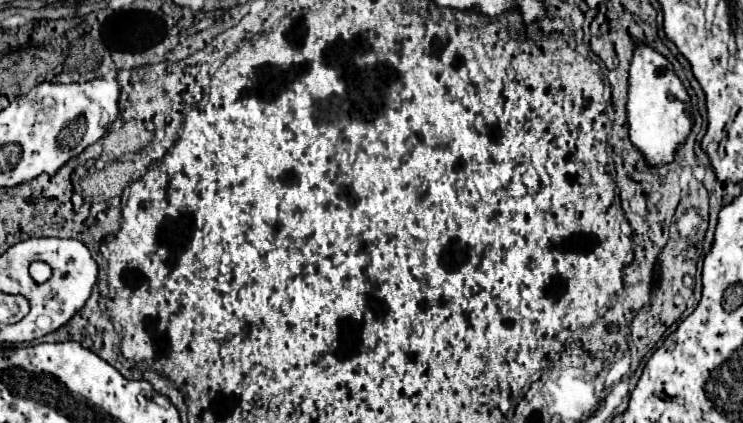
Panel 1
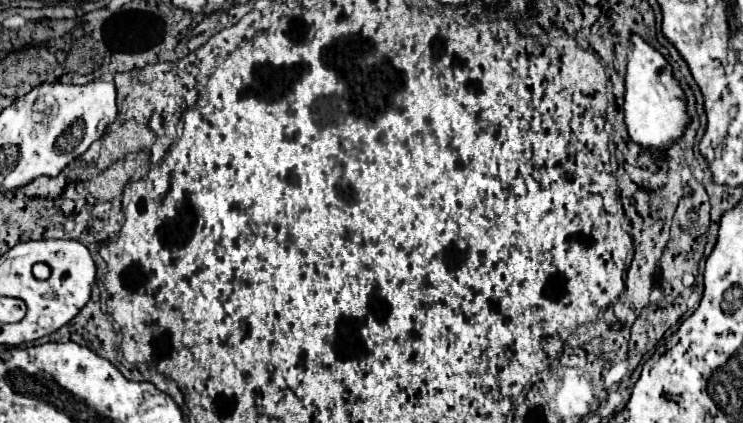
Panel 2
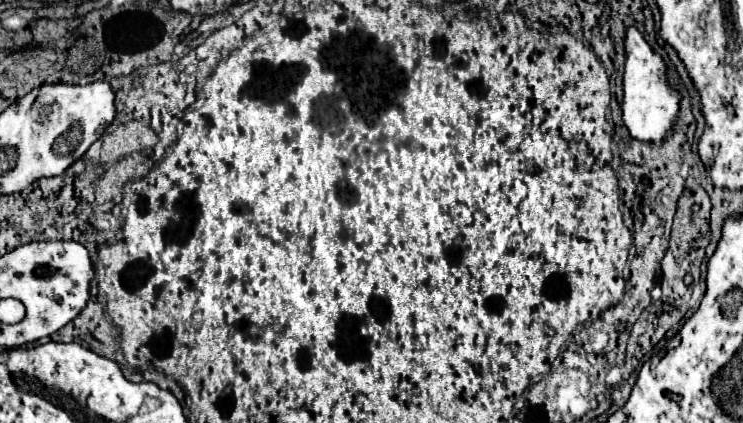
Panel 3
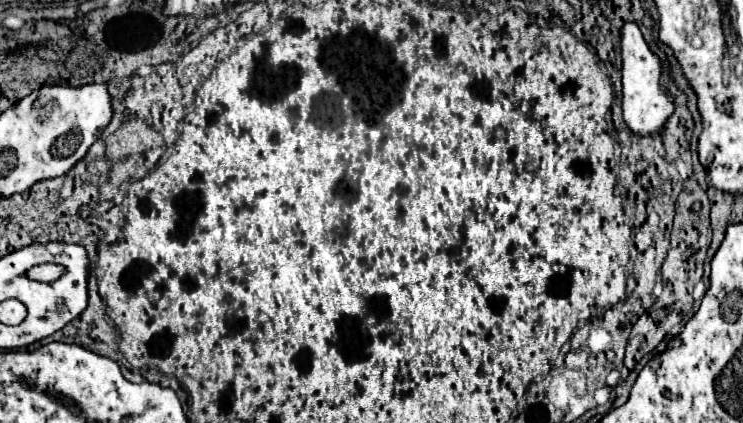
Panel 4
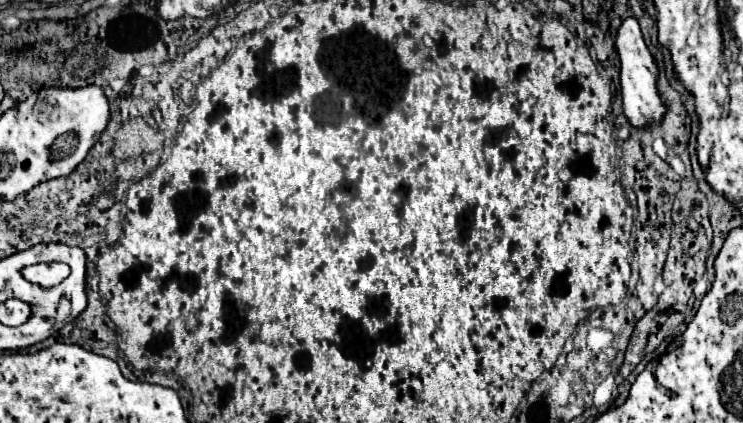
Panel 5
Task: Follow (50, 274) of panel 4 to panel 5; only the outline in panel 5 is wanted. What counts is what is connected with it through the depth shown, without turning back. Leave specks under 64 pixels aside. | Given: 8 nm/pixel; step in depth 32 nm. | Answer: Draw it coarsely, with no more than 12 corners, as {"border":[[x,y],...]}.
{"border":[[36,264],[24,270],[30,282],[56,286],[70,274],[66,264]]}

